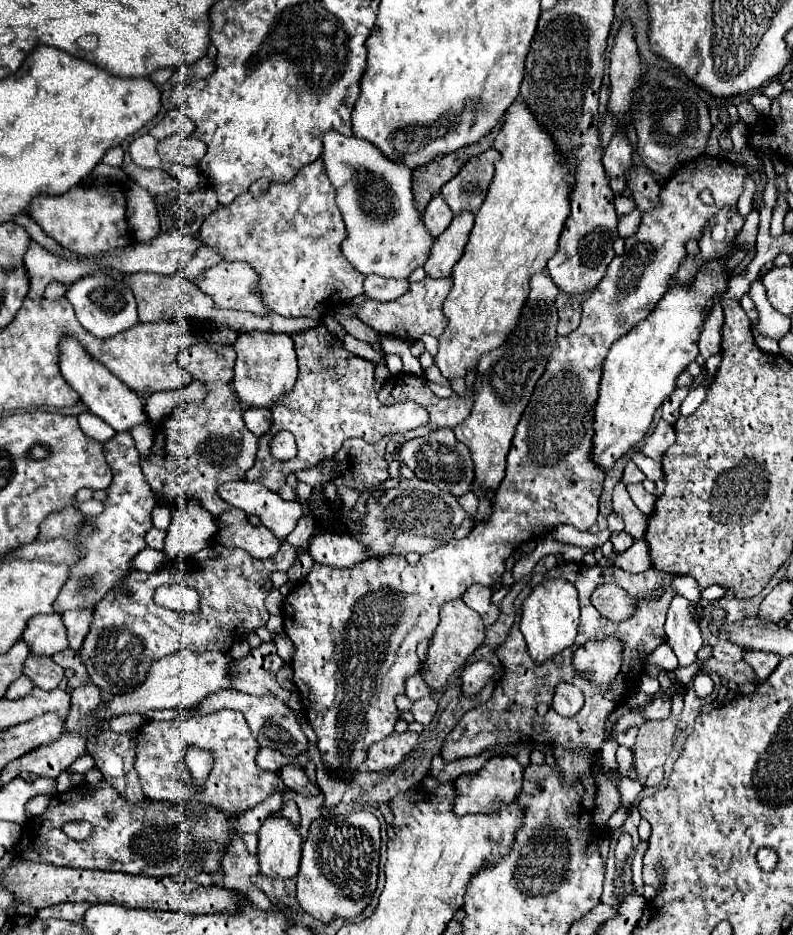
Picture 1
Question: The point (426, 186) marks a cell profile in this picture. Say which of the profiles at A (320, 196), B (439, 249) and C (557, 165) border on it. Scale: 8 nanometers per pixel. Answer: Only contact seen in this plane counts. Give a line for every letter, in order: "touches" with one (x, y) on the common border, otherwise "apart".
A: apart
B: apart
C: touches (497, 132)

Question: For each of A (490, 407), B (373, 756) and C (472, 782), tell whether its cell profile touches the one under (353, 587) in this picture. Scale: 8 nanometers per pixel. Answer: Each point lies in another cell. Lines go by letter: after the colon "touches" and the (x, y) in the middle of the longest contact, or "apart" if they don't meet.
A: touches (524, 411)
B: touches (372, 744)
C: apart

